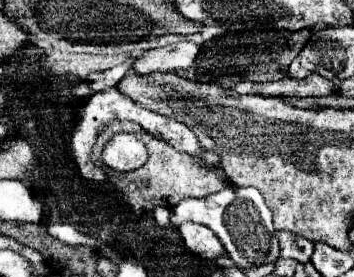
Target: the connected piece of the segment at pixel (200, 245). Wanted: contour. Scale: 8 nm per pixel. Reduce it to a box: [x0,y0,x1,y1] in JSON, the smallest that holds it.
[179,221,225,259]

